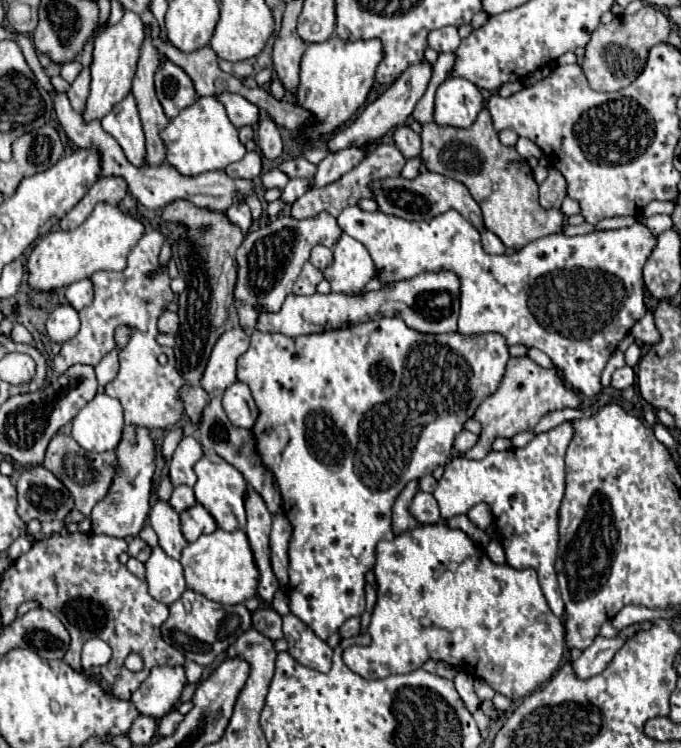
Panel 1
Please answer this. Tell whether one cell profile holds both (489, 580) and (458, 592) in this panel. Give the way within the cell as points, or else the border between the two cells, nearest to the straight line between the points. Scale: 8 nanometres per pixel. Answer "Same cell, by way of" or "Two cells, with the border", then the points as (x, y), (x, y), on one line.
Same cell, by way of (473, 588)

